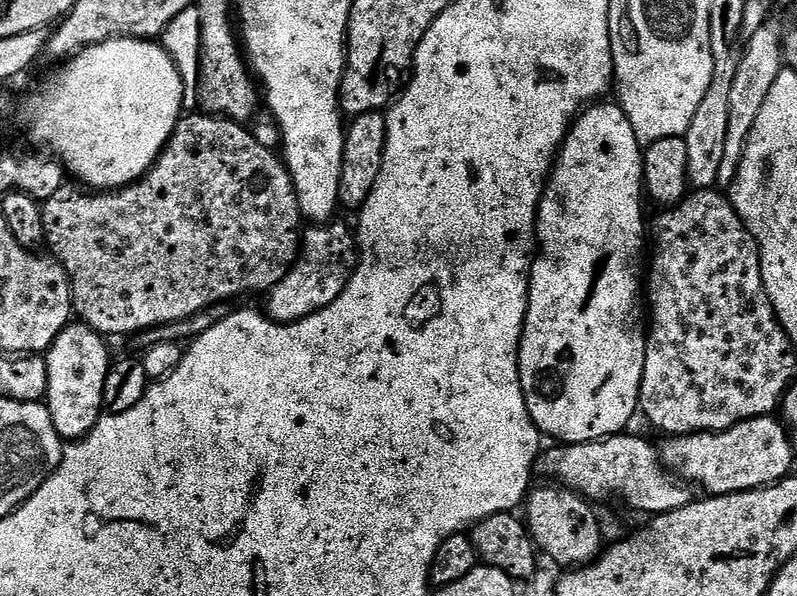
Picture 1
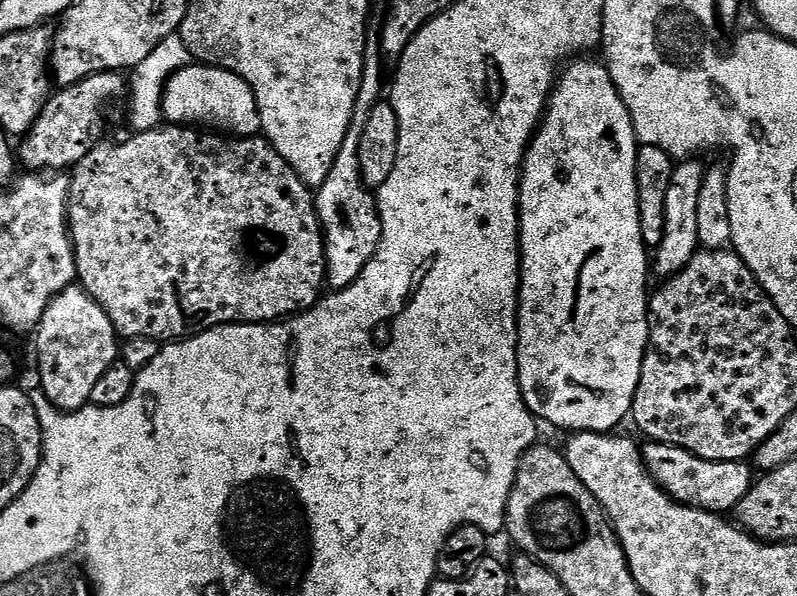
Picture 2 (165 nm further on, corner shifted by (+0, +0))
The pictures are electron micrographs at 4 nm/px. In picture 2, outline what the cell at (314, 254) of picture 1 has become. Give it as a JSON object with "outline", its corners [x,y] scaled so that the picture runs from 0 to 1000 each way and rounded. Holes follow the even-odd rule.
{"outline":[[[463,65],[457,77],[457,116],[442,210],[429,238],[429,252],[424,252],[424,265],[419,265],[419,279],[414,284],[409,305],[394,329],[402,381],[407,386],[407,431],[412,441],[409,477],[417,487],[437,483],[452,465],[457,448],[472,433],[477,403],[482,396],[468,317],[457,314],[457,300],[449,279],[449,238],[454,232],[454,218],[464,198],[464,185],[478,173],[481,161],[477,159],[481,154],[483,159],[484,154],[482,107],[484,109],[484,101],[479,92],[476,65]]]}

